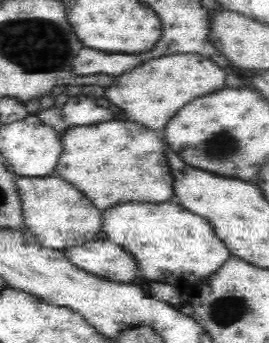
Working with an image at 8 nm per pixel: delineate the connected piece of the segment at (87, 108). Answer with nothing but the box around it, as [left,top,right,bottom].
[61,94,115,127]

